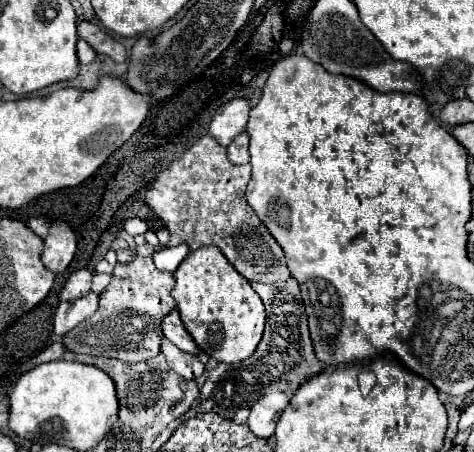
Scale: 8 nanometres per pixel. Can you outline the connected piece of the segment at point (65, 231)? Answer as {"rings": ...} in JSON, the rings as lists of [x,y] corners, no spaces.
{"rings":[[[62,220],[54,222],[50,226],[48,236],[44,238],[44,252],[42,252],[44,266],[54,274],[62,274],[70,266],[74,254],[76,254],[76,236],[72,228]]]}

